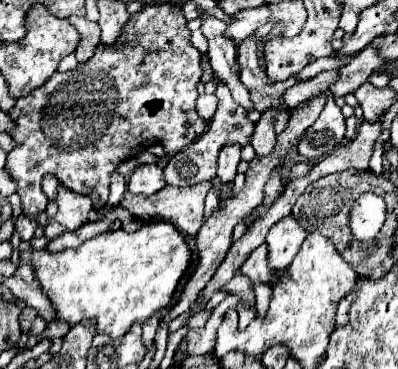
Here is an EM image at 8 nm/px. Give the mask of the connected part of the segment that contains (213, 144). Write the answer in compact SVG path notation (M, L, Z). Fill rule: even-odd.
M216 77L216 97L218 97L218 111L216 111L216 117L212 119L208 131L204 135L200 135L192 145L188 145L186 149L182 149L180 153L172 155L168 165L164 167L164 177L166 177L166 183L168 185L174 185L174 187L188 187L188 185L196 185L196 183L202 183L202 181L210 181L216 177L216 159L218 159L218 151L220 147L228 145L228 143L238 143L238 145L246 145L250 143L250 135L254 131L254 123L248 121L246 117L246 111L234 103L232 95L230 95L230 89Z

